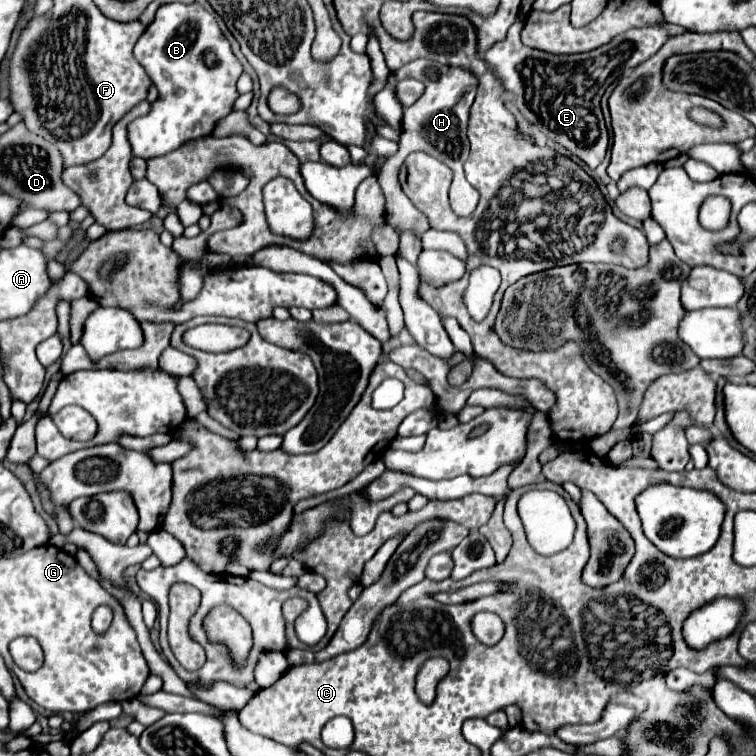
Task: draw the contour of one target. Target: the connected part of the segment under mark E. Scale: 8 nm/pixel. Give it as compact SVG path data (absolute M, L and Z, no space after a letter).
M516 20L508 30L506 40L494 44L494 48L488 48L484 60L494 68L504 88L516 94L516 104L522 116L546 138L552 138L558 144L566 146L590 168L596 168L604 160L604 154L608 150L608 130L600 108L600 100L606 88L618 82L622 76L628 76L626 72L632 72L644 60L652 58L670 36L686 32L674 24L636 28L590 52L548 54L522 44L522 26L524 24Z

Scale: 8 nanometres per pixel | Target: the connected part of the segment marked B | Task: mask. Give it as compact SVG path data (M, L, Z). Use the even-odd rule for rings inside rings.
M198 2L160 6L154 22L136 42L134 58L146 68L160 92L150 114L136 118L128 126L134 156L150 160L168 154L190 138L210 134L216 122L232 112L242 64L230 50L230 42L224 38L216 18Z

